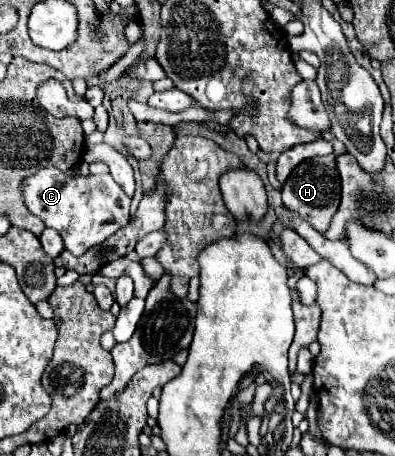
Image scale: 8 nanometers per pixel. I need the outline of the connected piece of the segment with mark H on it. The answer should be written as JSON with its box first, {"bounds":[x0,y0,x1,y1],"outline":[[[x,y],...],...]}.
{"bounds":[283,156,341,232],"outline":[[[317,156],[311,160],[301,162],[291,176],[287,178],[283,190],[283,204],[293,208],[303,220],[307,220],[313,228],[317,228],[317,232],[325,232],[329,228],[329,222],[333,218],[333,214],[337,212],[339,206],[339,194],[341,194],[341,184],[339,184],[339,176],[337,176],[337,166],[335,166],[335,156]]]}

